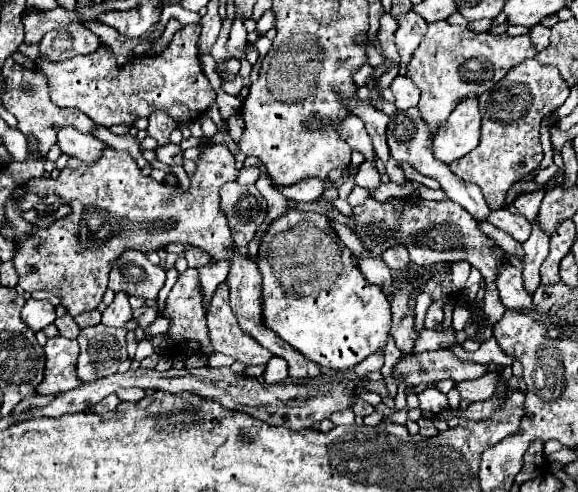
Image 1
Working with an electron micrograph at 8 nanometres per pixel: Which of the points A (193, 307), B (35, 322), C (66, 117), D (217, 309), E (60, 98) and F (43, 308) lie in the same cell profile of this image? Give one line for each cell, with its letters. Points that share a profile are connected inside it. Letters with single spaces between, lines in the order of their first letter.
A
B F
C
D
E

